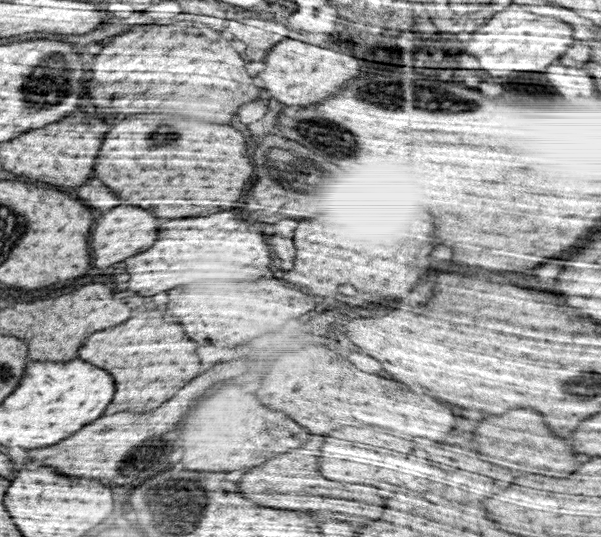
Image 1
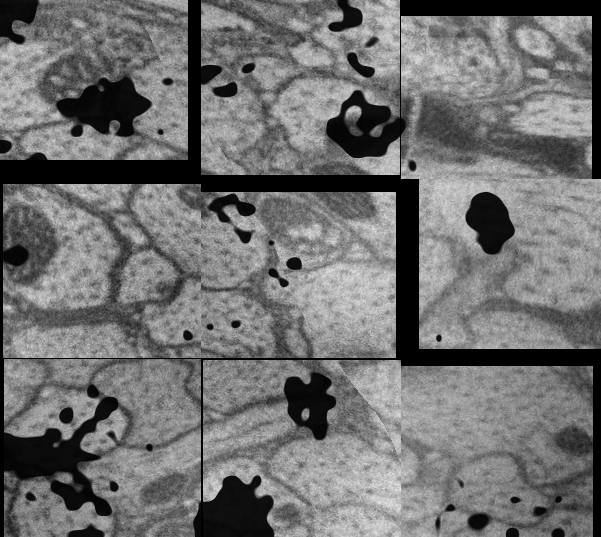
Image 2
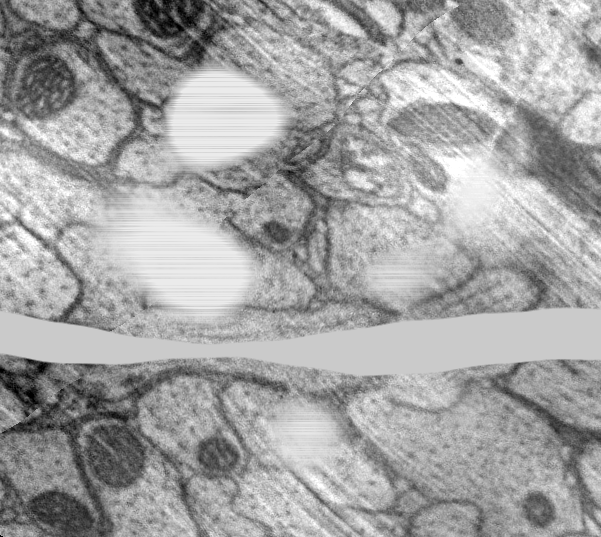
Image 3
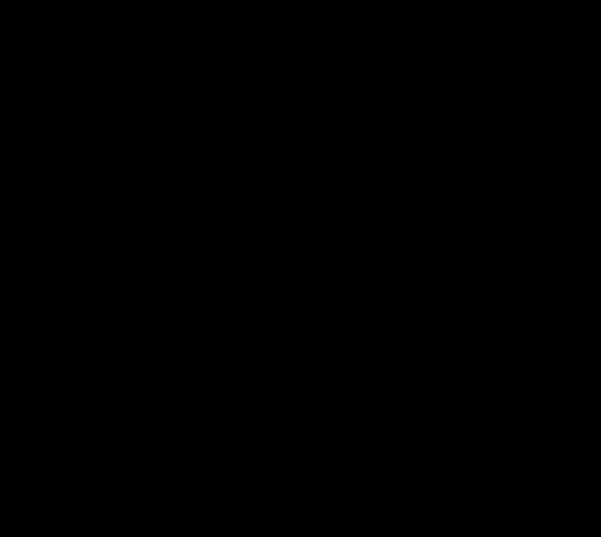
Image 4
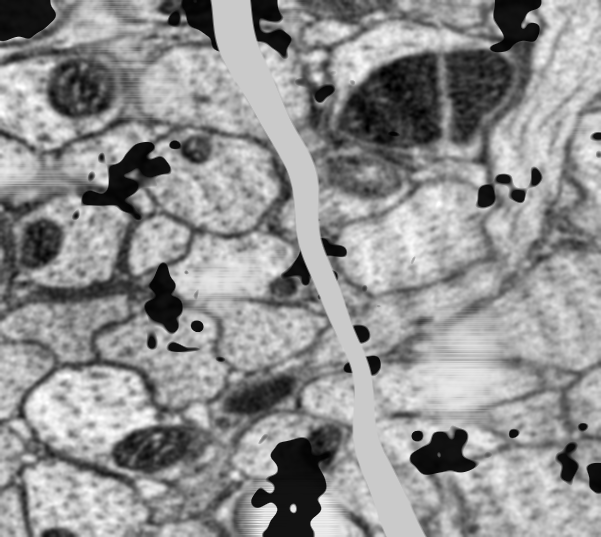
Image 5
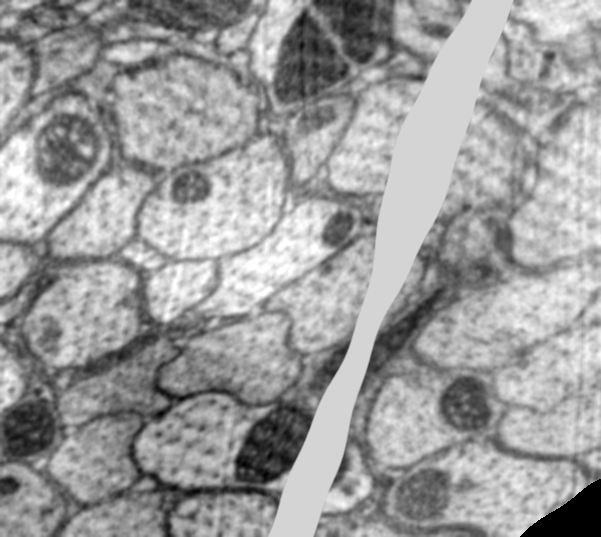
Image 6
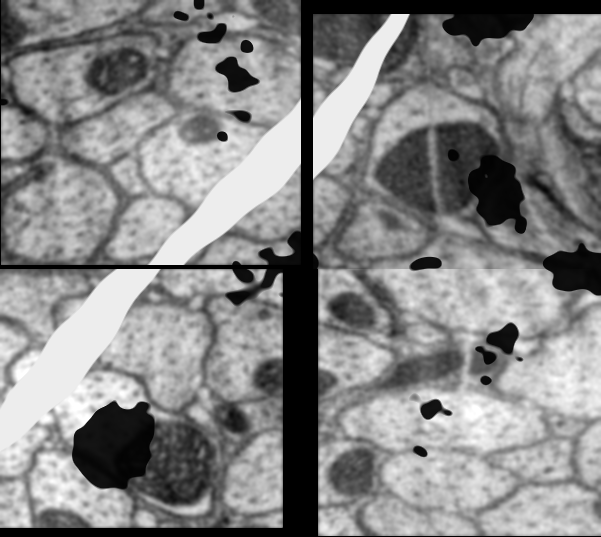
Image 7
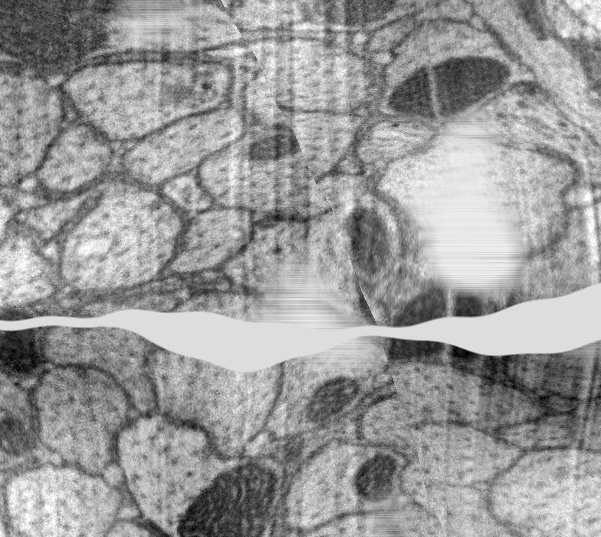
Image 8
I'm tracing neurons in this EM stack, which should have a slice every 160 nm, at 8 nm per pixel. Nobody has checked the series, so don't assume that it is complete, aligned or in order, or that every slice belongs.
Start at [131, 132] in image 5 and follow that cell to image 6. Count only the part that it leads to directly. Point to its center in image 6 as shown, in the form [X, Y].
[103, 223]

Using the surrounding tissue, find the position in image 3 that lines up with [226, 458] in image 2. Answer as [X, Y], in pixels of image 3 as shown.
[180, 367]

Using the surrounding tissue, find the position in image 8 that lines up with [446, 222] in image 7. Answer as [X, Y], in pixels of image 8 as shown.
[445, 127]

